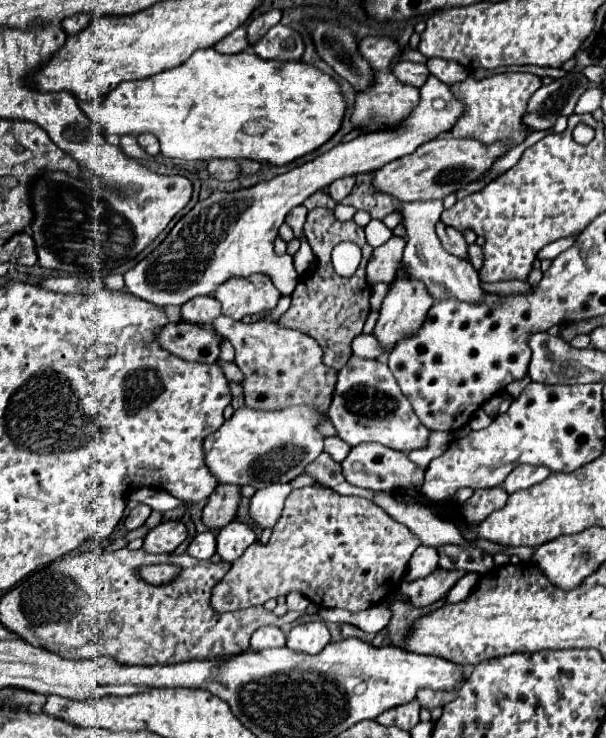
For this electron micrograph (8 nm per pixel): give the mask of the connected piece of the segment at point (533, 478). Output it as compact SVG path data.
M520 464L518 468L514 468L508 478L504 480L504 490L508 494L522 490L522 488L530 488L538 482L542 482L544 478L550 476L550 470L544 466L530 466L530 464Z

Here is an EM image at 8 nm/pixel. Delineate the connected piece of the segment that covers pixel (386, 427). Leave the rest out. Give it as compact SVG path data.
M352 356L346 362L346 366L338 372L328 418L338 436L350 446L358 446L362 442L380 442L388 448L410 452L426 446L430 434L430 430L414 414L408 398L400 392L388 364L382 360L362 360Z

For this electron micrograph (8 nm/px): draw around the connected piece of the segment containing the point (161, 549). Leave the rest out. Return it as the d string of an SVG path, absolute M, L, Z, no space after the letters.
M168 520L168 522L158 524L146 534L142 548L150 554L170 554L186 540L186 536L188 532L182 522Z

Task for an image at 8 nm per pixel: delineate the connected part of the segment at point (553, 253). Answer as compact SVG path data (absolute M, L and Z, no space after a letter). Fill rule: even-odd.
M568 236L568 238L560 238L560 240L554 240L554 242L550 242L548 246L544 246L540 252L538 252L538 258L540 260L544 260L544 258L556 258L562 250L566 250L566 248L570 248L572 244L574 244L574 240L576 240L576 236Z

